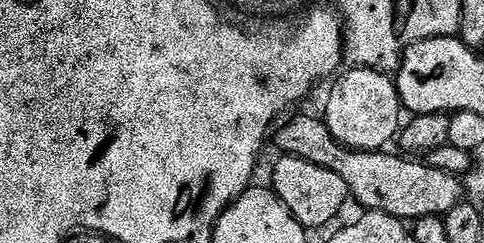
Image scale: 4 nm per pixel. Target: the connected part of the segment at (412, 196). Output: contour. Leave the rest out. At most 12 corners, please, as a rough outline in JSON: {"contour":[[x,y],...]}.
{"contour":[[323,118],[274,135],[285,156],[322,165],[368,211],[445,216],[461,180],[427,161],[352,151]]}

